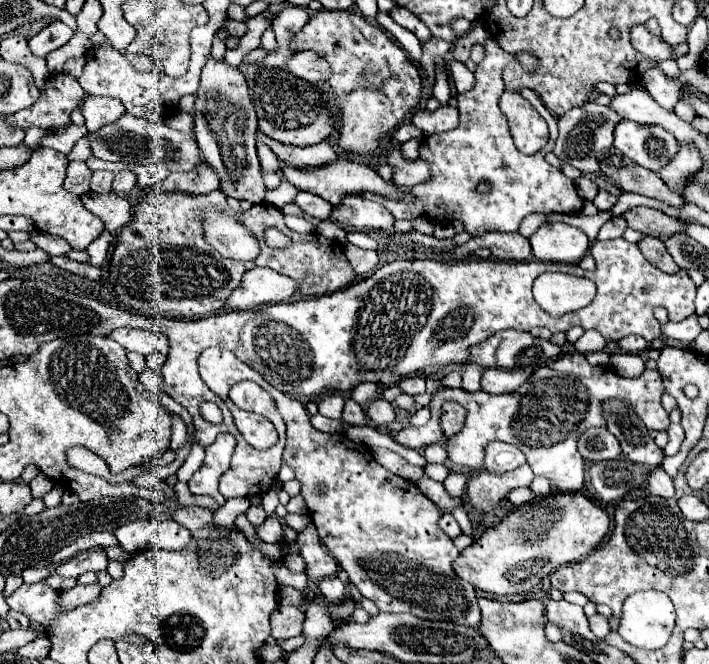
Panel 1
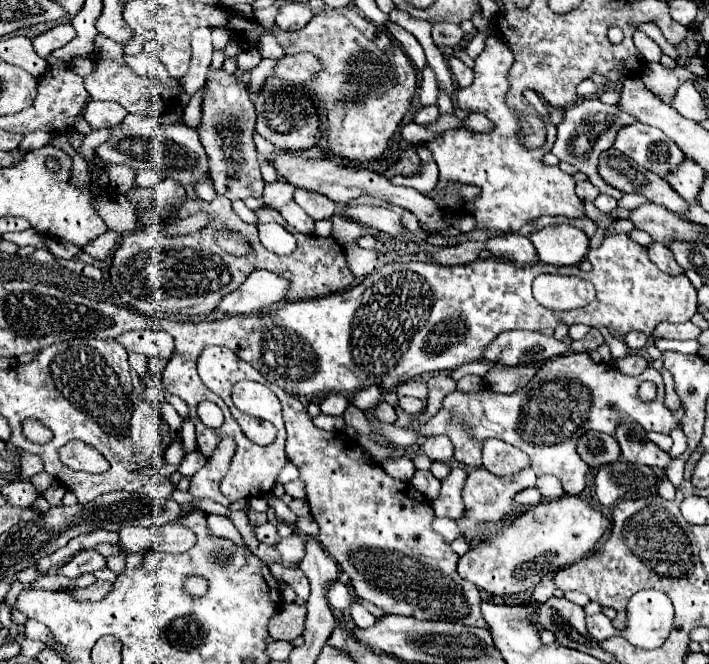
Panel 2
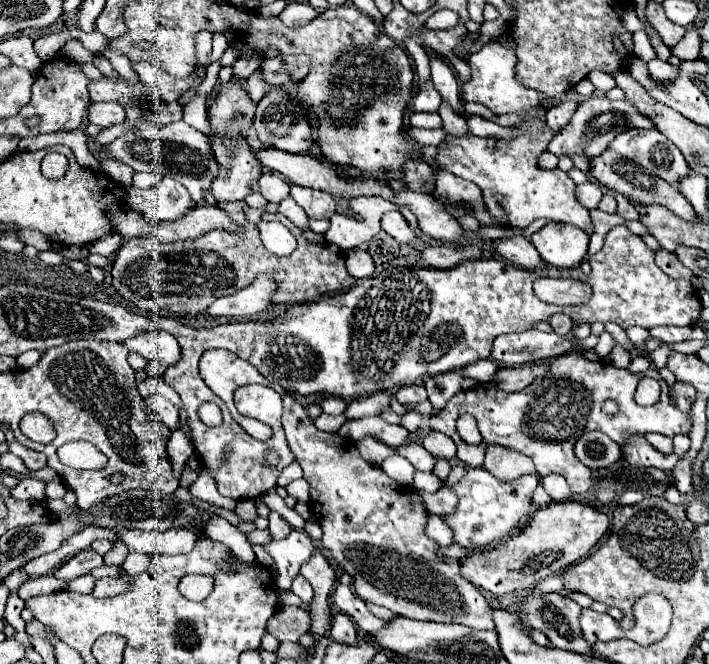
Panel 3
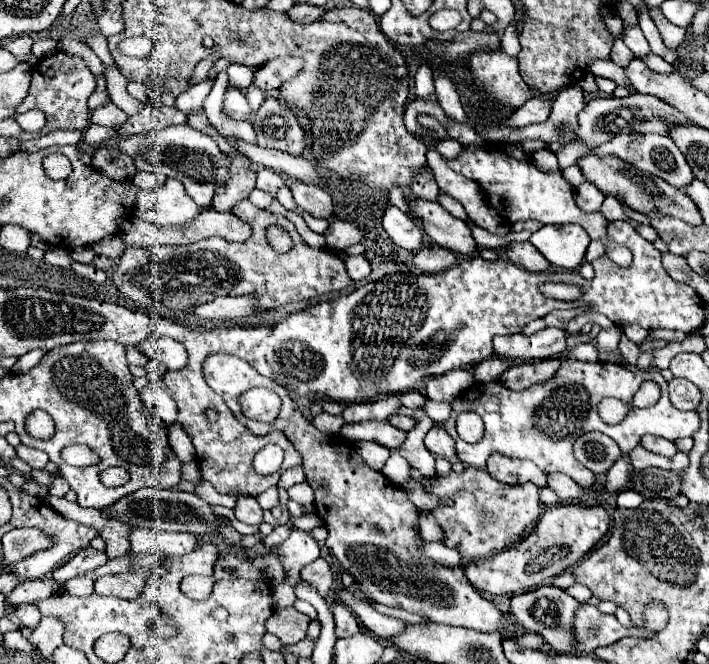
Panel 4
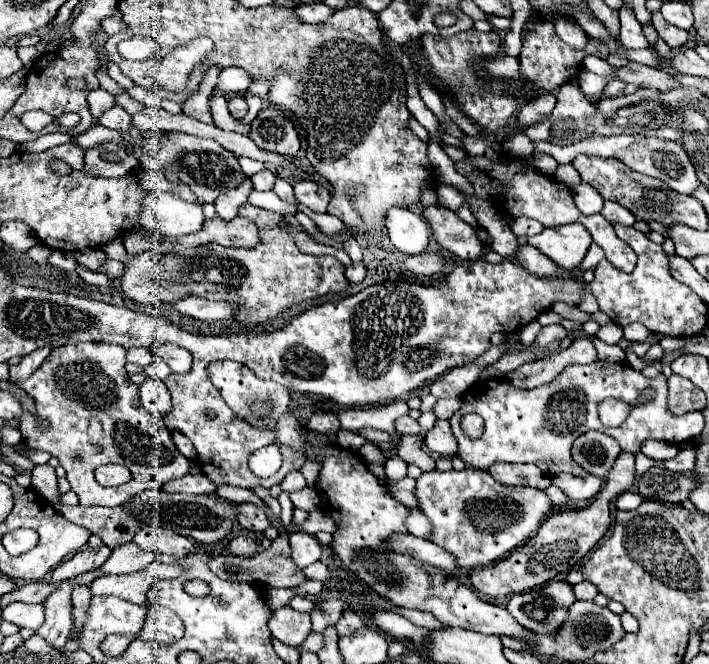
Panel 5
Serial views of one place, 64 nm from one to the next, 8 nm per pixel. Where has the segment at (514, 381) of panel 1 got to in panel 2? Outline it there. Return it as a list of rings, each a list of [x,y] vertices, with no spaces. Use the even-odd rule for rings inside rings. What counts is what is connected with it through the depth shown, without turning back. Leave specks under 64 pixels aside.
[[[494,366],[484,376],[484,384],[494,392],[512,394],[518,388],[524,388],[524,384],[528,384],[534,374],[536,374],[536,368],[530,368],[530,366],[516,366],[516,368]]]

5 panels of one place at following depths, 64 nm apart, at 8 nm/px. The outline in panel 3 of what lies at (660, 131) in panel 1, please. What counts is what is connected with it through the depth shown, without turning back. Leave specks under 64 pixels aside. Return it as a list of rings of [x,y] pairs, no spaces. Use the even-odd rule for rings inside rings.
[[[630,128],[620,132],[610,148],[670,184],[678,184],[678,180],[684,178],[690,170],[676,144],[672,144],[656,128]]]

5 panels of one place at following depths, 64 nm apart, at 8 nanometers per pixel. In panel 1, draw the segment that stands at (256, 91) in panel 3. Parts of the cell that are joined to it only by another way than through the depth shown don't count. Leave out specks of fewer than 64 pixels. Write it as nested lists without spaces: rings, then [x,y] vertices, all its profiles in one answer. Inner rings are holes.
[[[284,6],[282,12],[278,12],[278,16],[272,20],[272,30],[276,34],[276,50],[274,50],[274,54],[264,58],[262,66],[278,68],[278,66],[284,66],[290,56],[294,56],[296,50],[290,48],[292,38],[296,36],[296,32],[302,30],[302,24],[306,24],[308,18],[310,16],[304,8]]]

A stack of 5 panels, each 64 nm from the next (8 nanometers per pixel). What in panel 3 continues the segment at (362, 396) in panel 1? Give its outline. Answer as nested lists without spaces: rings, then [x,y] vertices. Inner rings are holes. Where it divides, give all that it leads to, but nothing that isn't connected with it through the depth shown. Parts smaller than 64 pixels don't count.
[[[378,391],[370,396],[360,396],[352,400],[346,408],[348,418],[364,418],[364,416],[378,416],[384,408],[390,406],[392,395],[389,391]]]

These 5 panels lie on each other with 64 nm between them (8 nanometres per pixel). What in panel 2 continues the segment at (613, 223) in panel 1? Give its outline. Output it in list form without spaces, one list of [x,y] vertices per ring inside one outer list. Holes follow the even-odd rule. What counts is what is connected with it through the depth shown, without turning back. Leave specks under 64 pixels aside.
[[[616,220],[610,228],[606,228],[606,232],[604,232],[604,236],[612,236],[612,234],[616,234],[616,232],[632,232],[634,230],[634,224],[630,222],[630,220]]]

